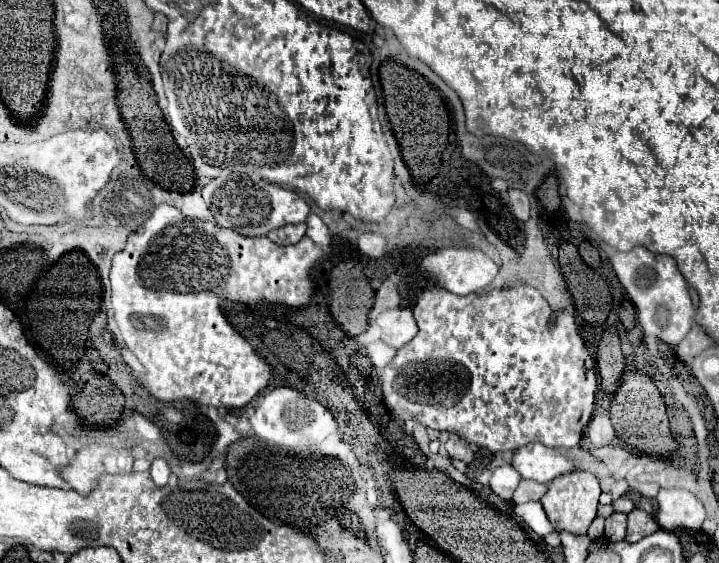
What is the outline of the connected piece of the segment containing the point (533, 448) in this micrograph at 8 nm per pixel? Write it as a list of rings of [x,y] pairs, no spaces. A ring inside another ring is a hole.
[[[540,442],[516,448],[510,464],[520,476],[524,474],[526,480],[536,480],[542,484],[548,484],[548,480],[552,480],[554,476],[566,474],[576,468],[574,462],[564,458],[556,448],[548,448]]]

